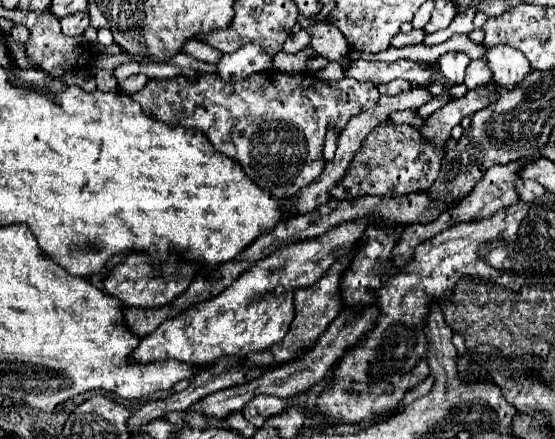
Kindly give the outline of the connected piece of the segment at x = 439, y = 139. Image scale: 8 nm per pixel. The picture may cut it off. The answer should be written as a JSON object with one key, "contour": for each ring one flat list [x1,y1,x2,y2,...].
{"contour":[[475,88,469,90,463,98,449,100,441,110,437,110,433,116,429,116,421,128,423,136,431,140,435,146,445,146,447,138,451,136,453,126,457,126,465,116,473,116,477,110,487,108,487,104,495,102,499,98,497,88]]}

